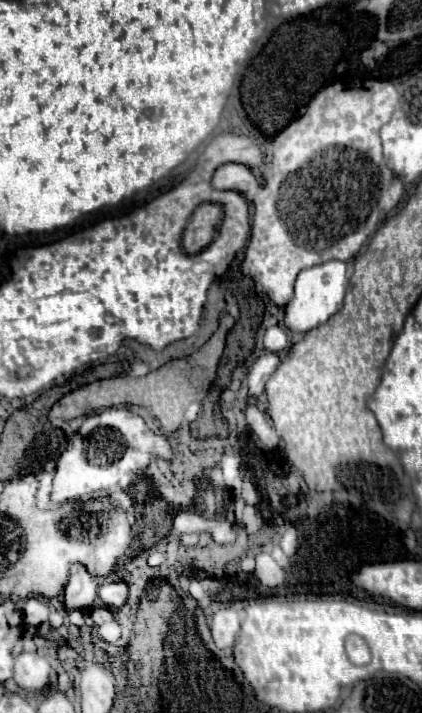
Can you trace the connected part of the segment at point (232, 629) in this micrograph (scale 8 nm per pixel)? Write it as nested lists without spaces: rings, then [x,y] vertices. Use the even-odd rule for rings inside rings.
[[[223,608],[213,614],[209,626],[213,632],[213,640],[219,648],[233,648],[241,628],[241,614],[233,608]]]

